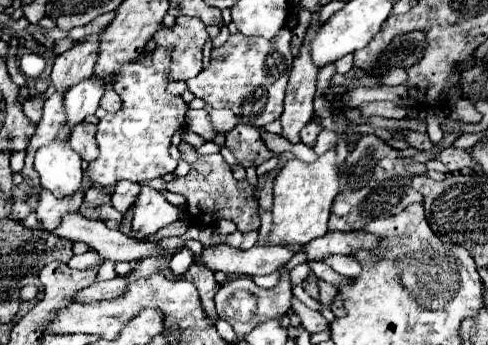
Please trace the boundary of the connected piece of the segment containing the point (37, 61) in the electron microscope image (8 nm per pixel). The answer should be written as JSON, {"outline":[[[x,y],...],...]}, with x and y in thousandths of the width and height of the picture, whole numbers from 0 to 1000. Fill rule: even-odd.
{"outline":[[[59,154],[41,168],[41,203],[55,226],[74,229],[90,206],[94,177],[84,159]],[[70,157],[70,159],[68,159]]]}

